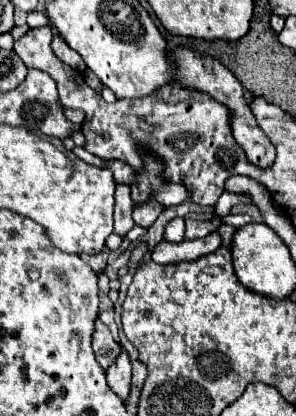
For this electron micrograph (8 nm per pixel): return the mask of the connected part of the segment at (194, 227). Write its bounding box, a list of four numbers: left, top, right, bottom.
[185,216,222,240]

